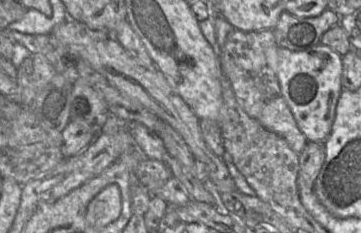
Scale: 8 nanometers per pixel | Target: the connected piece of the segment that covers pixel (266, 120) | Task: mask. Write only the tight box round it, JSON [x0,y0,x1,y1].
[257,95,308,154]

